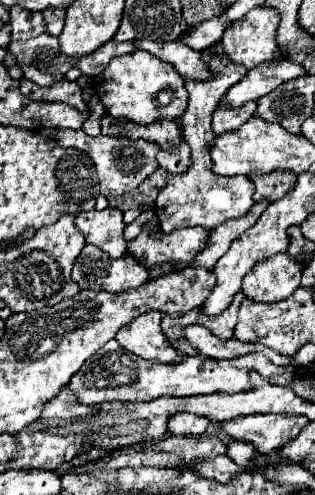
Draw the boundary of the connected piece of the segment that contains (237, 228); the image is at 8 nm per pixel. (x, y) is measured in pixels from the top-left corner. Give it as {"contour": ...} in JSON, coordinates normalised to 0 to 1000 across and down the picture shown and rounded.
{"contour":[[[838,402],[838,410],[813,406],[800,426],[787,426],[787,434],[768,434],[762,442],[724,442],[711,446],[698,459],[686,459],[673,471],[667,471],[667,483],[660,483],[660,495],[641,511],[622,515],[610,539],[654,539],[654,543],[679,543],[679,531],[724,507],[730,491],[762,479],[787,459],[800,459],[813,451],[813,442],[825,442],[825,434],[844,426],[857,410]]]}

